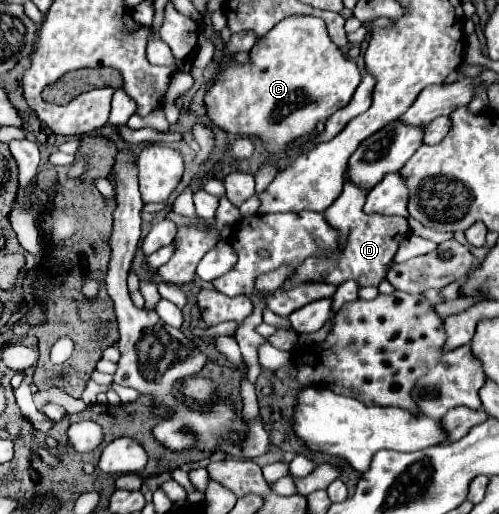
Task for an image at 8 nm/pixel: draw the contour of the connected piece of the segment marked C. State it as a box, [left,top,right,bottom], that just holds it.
[206,17,360,157]

